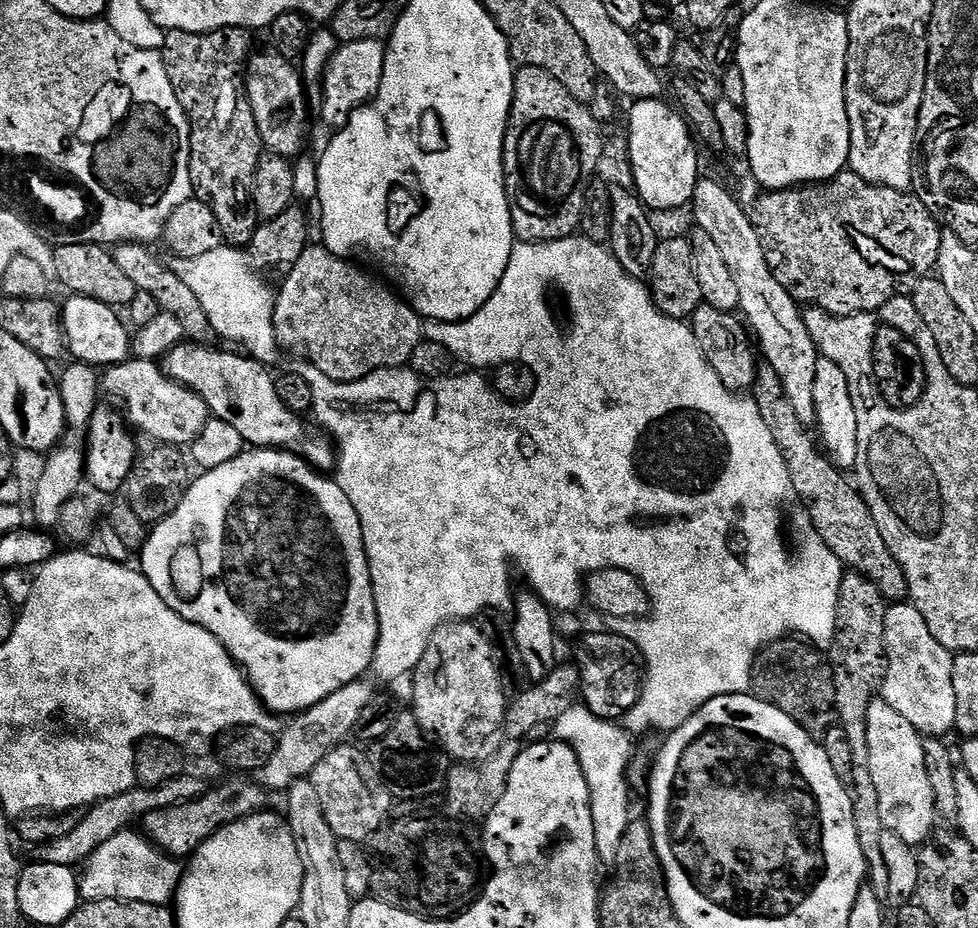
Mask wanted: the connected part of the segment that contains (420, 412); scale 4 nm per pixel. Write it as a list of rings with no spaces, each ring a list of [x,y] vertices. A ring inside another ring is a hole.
[[[577,234],[577,235],[574,235],[574,236],[567,236],[567,237],[566,237],[566,238],[562,238],[562,239],[561,239],[561,240],[557,240],[557,241],[555,241],[555,242],[553,242],[553,243],[550,243],[550,244],[531,244],[531,245],[529,245],[529,246],[516,246],[516,247],[513,247],[513,249],[512,249],[512,253],[511,253],[511,254],[510,254],[510,262],[509,262],[509,263],[508,263],[508,265],[507,265],[507,266],[506,266],[506,274],[502,274],[502,282],[498,282],[498,290],[494,290],[494,294],[490,294],[490,298],[489,298],[489,299],[488,299],[488,301],[487,301],[487,302],[486,302],[486,306],[482,306],[482,307],[481,307],[481,308],[479,308],[479,309],[478,309],[478,310],[477,310],[477,311],[476,311],[476,312],[475,312],[475,313],[474,313],[474,315],[472,315],[472,316],[471,316],[471,317],[470,317],[470,318],[466,318],[466,319],[465,319],[465,320],[441,320],[441,321],[439,321],[439,322],[428,322],[428,323],[425,323],[425,324],[424,324],[424,334],[423,334],[423,339],[425,339],[425,340],[433,340],[433,341],[434,341],[434,342],[438,342],[438,343],[439,343],[439,344],[441,344],[441,345],[442,345],[442,346],[446,346],[446,350],[450,350],[450,354],[451,354],[451,355],[452,355],[452,358],[453,358],[453,361],[456,361],[456,362],[459,362],[459,363],[460,363],[460,360],[461,360],[461,362],[462,362],[462,363],[464,363],[464,364],[469,364],[469,366],[470,366],[470,367],[472,367],[472,368],[489,368],[489,370],[495,370],[495,369],[497,369],[497,368],[499,368],[499,367],[500,367],[500,365],[501,365],[501,364],[525,364],[525,365],[526,365],[526,366],[530,366],[530,370],[534,370],[534,374],[535,374],[535,375],[536,375],[536,378],[537,378],[537,381],[539,381],[539,380],[540,380],[540,379],[541,379],[541,378],[542,378],[542,377],[543,377],[543,376],[560,376],[560,384],[538,384],[538,387],[537,387],[537,388],[536,388],[536,389],[535,389],[535,390],[534,390],[534,394],[533,394],[533,395],[532,395],[532,397],[530,397],[530,398],[529,398],[529,399],[528,399],[528,400],[525,400],[525,401],[524,401],[524,403],[523,403],[523,404],[510,404],[510,403],[508,403],[508,401],[507,401],[507,400],[504,400],[504,399],[502,399],[502,397],[500,397],[500,395],[499,395],[499,394],[498,394],[498,393],[496,393],[496,390],[495,390],[495,388],[493,388],[493,387],[492,387],[492,385],[491,385],[491,383],[489,383],[489,381],[488,381],[488,380],[487,380],[487,379],[485,379],[485,380],[483,380],[483,378],[482,378],[482,377],[480,377],[480,376],[459,376],[459,374],[453,374],[453,375],[450,375],[450,376],[445,376],[445,377],[444,377],[444,379],[442,379],[442,380],[426,380],[426,379],[424,379],[424,377],[422,377],[422,376],[418,376],[418,375],[416,375],[416,373],[415,373],[415,372],[413,372],[413,371],[412,371],[412,369],[411,369],[411,367],[408,367],[408,366],[405,366],[405,367],[402,367],[402,368],[383,368],[383,369],[382,369],[382,370],[378,370],[378,371],[377,371],[377,372],[375,372],[375,373],[374,373],[374,374],[370,374],[370,375],[369,375],[369,376],[367,376],[367,377],[366,377],[366,378],[362,378],[362,379],[361,379],[361,380],[355,380],[355,381],[354,381],[354,382],[338,382],[338,381],[337,381],[337,380],[335,380],[335,379],[334,379],[334,378],[326,378],[326,374],[322,374],[322,370],[318,370],[318,369],[317,369],[317,368],[316,368],[316,367],[315,367],[315,366],[314,366],[314,365],[313,365],[313,364],[309,364],[309,363],[307,363],[307,362],[300,362],[300,363],[297,363],[297,365],[295,365],[295,368],[294,368],[294,370],[295,370],[295,372],[297,372],[297,373],[298,373],[298,375],[299,375],[299,376],[301,376],[301,377],[302,377],[302,378],[306,378],[306,382],[310,382],[310,386],[311,386],[311,387],[312,387],[312,393],[313,393],[313,394],[314,394],[314,402],[313,402],[313,403],[312,403],[312,412],[313,412],[313,413],[314,413],[314,417],[315,417],[315,416],[316,416],[316,420],[317,420],[317,421],[316,421],[316,420],[315,420],[315,423],[316,423],[316,424],[317,424],[317,425],[319,425],[319,427],[320,427],[320,428],[321,428],[321,429],[323,429],[323,431],[325,431],[325,432],[327,432],[327,433],[328,433],[328,435],[329,435],[329,436],[331,436],[331,437],[332,437],[332,439],[333,439],[333,441],[334,441],[334,444],[335,444],[335,447],[336,447],[336,448],[337,448],[337,449],[338,449],[338,459],[337,459],[337,461],[336,461],[336,467],[335,467],[335,469],[334,469],[334,479],[335,479],[335,482],[336,482],[336,484],[337,484],[337,485],[338,485],[338,486],[342,486],[342,490],[343,490],[343,491],[344,491],[344,493],[345,493],[345,494],[346,494],[346,498],[350,498],[350,506],[354,506],[354,510],[358,510],[358,522],[362,522],[362,538],[363,538],[363,539],[364,539],[364,545],[365,545],[365,546],[366,546],[366,558],[367,558],[367,559],[368,559],[368,565],[369,565],[369,566],[370,566],[370,582],[371,582],[371,583],[372,583],[372,585],[373,585],[373,586],[374,586],[374,598],[375,598],[375,599],[376,599],[376,605],[377,605],[377,606],[378,606],[378,642],[377,642],[377,643],[376,643],[376,653],[375,653],[375,654],[374,654],[374,658],[373,658],[373,659],[372,659],[372,666],[371,666],[371,671],[372,671],[372,672],[373,672],[373,673],[375,673],[375,672],[376,672],[376,676],[377,676],[377,678],[378,678],[378,679],[380,679],[380,680],[400,680],[400,679],[402,679],[402,678],[403,678],[403,676],[404,676],[404,675],[405,675],[405,676],[404,676],[404,679],[405,679],[405,677],[407,677],[407,676],[408,676],[408,675],[409,675],[409,674],[411,674],[411,673],[413,673],[413,672],[415,672],[415,671],[416,671],[416,667],[417,667],[417,666],[418,666],[418,662],[422,662],[422,654],[426,654],[426,646],[427,646],[427,645],[428,645],[428,643],[429,643],[429,642],[430,642],[430,638],[431,638],[431,637],[432,637],[432,636],[433,636],[433,635],[434,635],[434,634],[435,634],[435,632],[436,632],[436,629],[437,629],[437,628],[440,628],[440,627],[442,627],[442,626],[443,626],[443,625],[444,625],[444,624],[446,624],[446,623],[449,623],[449,622],[455,622],[455,621],[458,621],[458,620],[467,620],[467,621],[471,621],[471,620],[472,620],[472,619],[473,619],[473,618],[476,618],[476,617],[479,617],[479,615],[480,615],[480,613],[481,613],[481,612],[484,612],[484,611],[486,611],[486,610],[487,610],[487,609],[488,609],[488,608],[498,608],[498,609],[501,609],[501,610],[508,610],[508,609],[511,609],[511,608],[512,608],[512,607],[513,607],[513,604],[514,604],[514,591],[513,591],[513,592],[512,592],[512,564],[517,564],[517,566],[518,566],[518,567],[520,567],[520,568],[521,568],[521,570],[522,570],[522,571],[524,571],[524,576],[525,576],[525,578],[526,578],[526,579],[528,579],[528,584],[529,584],[529,586],[530,586],[530,587],[532,587],[532,588],[529,588],[529,589],[531,589],[531,591],[532,591],[532,592],[533,592],[533,593],[535,593],[535,595],[537,595],[537,596],[539,596],[539,597],[540,597],[540,599],[541,599],[541,600],[543,600],[543,601],[544,601],[544,603],[545,603],[545,604],[547,604],[547,605],[548,605],[548,607],[549,607],[549,608],[551,608],[551,609],[553,609],[553,610],[555,610],[555,611],[556,611],[556,613],[555,613],[555,614],[554,614],[554,615],[553,615],[553,620],[554,620],[554,622],[555,622],[555,632],[556,632],[556,634],[557,634],[557,637],[560,637],[560,638],[564,638],[564,636],[573,636],[573,638],[576,638],[576,637],[579,637],[579,636],[580,636],[580,635],[583,635],[583,634],[584,634],[584,633],[585,633],[585,630],[586,630],[586,627],[585,627],[585,628],[584,628],[584,622],[583,622],[583,620],[582,620],[582,619],[581,619],[581,618],[580,618],[580,617],[579,617],[579,616],[578,616],[578,615],[577,615],[577,614],[576,614],[576,613],[574,613],[574,612],[572,612],[572,611],[570,611],[570,610],[571,610],[571,608],[576,608],[576,607],[578,607],[578,606],[579,606],[579,604],[582,604],[582,601],[583,601],[583,600],[584,600],[584,599],[585,599],[585,594],[584,594],[584,581],[585,581],[585,579],[586,579],[586,577],[587,577],[587,575],[588,575],[588,573],[589,573],[589,572],[597,572],[597,571],[598,571],[598,570],[602,570],[602,569],[603,569],[603,568],[617,568],[617,569],[618,569],[618,570],[626,570],[626,571],[627,571],[627,572],[629,572],[629,573],[630,573],[630,574],[634,574],[634,575],[635,575],[635,576],[636,576],[636,577],[638,577],[638,578],[639,578],[639,579],[640,579],[640,585],[641,585],[641,586],[643,586],[643,587],[644,587],[644,589],[645,589],[645,590],[646,590],[646,591],[648,591],[648,599],[649,599],[649,601],[651,601],[651,603],[652,603],[652,604],[653,604],[653,605],[654,605],[654,615],[653,615],[653,616],[652,616],[652,617],[651,617],[651,620],[652,620],[652,619],[653,619],[653,620],[652,620],[652,652],[653,652],[653,656],[650,656],[650,696],[651,696],[651,692],[652,692],[652,700],[653,700],[653,704],[647,704],[647,702],[644,702],[644,703],[638,703],[638,704],[636,704],[636,705],[635,705],[635,706],[633,706],[633,707],[632,707],[632,709],[631,709],[631,710],[629,710],[629,712],[628,712],[628,713],[627,713],[627,714],[625,714],[625,715],[624,715],[624,716],[623,716],[623,718],[622,718],[622,725],[623,725],[623,724],[624,724],[624,728],[625,728],[625,730],[626,730],[626,731],[628,731],[628,732],[633,732],[633,734],[634,734],[634,735],[636,735],[636,736],[644,736],[644,735],[646,735],[646,734],[647,734],[647,732],[652,732],[652,731],[656,731],[656,732],[660,732],[660,733],[659,733],[659,734],[667,734],[667,733],[670,733],[670,732],[672,732],[672,731],[673,731],[673,730],[674,730],[674,729],[675,729],[675,728],[677,728],[677,727],[678,727],[678,726],[682,726],[682,725],[683,725],[683,724],[684,724],[684,723],[685,723],[685,722],[687,722],[687,720],[688,720],[688,719],[689,719],[689,718],[691,718],[691,717],[692,717],[692,716],[693,716],[693,715],[694,715],[694,714],[695,714],[695,713],[696,713],[696,711],[697,711],[697,710],[698,710],[698,709],[699,709],[699,708],[701,708],[701,707],[702,707],[702,706],[706,706],[706,702],[710,702],[710,701],[711,701],[711,700],[713,700],[713,699],[714,699],[714,698],[718,698],[718,697],[719,697],[719,696],[742,696],[742,695],[745,695],[745,693],[747,693],[747,692],[748,692],[748,691],[749,691],[749,689],[751,689],[751,687],[752,687],[752,667],[753,667],[753,666],[754,666],[754,662],[755,662],[755,661],[756,661],[756,655],[758,655],[758,654],[759,654],[759,653],[760,653],[760,651],[759,651],[759,650],[758,650],[758,647],[759,647],[759,645],[760,645],[760,644],[761,644],[761,642],[763,642],[763,641],[764,641],[764,640],[772,640],[772,639],[773,639],[773,638],[774,638],[774,637],[775,637],[775,636],[776,636],[776,635],[778,635],[778,633],[779,633],[779,632],[784,632],[784,631],[786,631],[786,630],[799,630],[799,632],[801,632],[801,633],[803,633],[803,634],[806,634],[806,635],[807,635],[807,637],[809,637],[809,638],[814,638],[814,642],[815,642],[815,643],[816,643],[816,645],[818,645],[818,646],[819,646],[819,647],[820,647],[820,648],[821,648],[821,649],[824,649],[824,650],[828,650],[828,649],[831,649],[831,646],[832,646],[832,639],[833,639],[833,638],[834,638],[834,634],[835,634],[835,633],[836,633],[836,607],[837,607],[837,606],[838,606],[838,594],[839,594],[839,593],[840,593],[840,583],[841,583],[841,582],[842,582],[842,578],[843,578],[843,577],[844,577],[844,573],[845,573],[845,571],[846,571],[846,569],[845,569],[845,567],[844,567],[844,565],[843,565],[843,564],[841,564],[841,563],[840,563],[840,560],[839,560],[839,559],[838,559],[838,558],[834,558],[834,554],[830,554],[830,550],[829,550],[829,549],[828,549],[828,547],[826,547],[826,545],[824,545],[824,543],[822,543],[822,541],[821,541],[821,540],[819,540],[819,539],[818,539],[818,538],[817,538],[817,537],[816,537],[816,535],[815,535],[815,534],[812,534],[812,535],[809,535],[809,540],[808,540],[808,548],[804,548],[804,549],[802,549],[802,550],[801,550],[801,552],[800,552],[800,557],[798,557],[798,558],[797,558],[797,560],[792,560],[792,556],[791,556],[791,554],[790,554],[790,553],[788,553],[788,548],[787,548],[787,546],[786,546],[786,545],[784,545],[784,532],[783,532],[783,528],[784,528],[784,524],[783,524],[783,522],[782,522],[782,521],[780,521],[780,507],[782,507],[782,506],[783,506],[783,504],[784,504],[784,503],[786,503],[786,502],[787,502],[787,500],[788,500],[788,496],[789,496],[789,500],[790,500],[790,493],[791,493],[791,492],[792,492],[792,483],[791,483],[791,482],[790,482],[790,474],[789,474],[789,473],[788,473],[788,471],[787,471],[787,470],[786,470],[786,462],[785,462],[785,461],[784,461],[784,459],[783,459],[783,458],[782,458],[782,450],[778,450],[778,442],[774,442],[774,437],[772,437],[772,435],[771,435],[771,434],[770,434],[770,430],[769,430],[769,429],[768,429],[768,427],[766,427],[766,422],[762,422],[762,414],[758,414],[758,406],[757,406],[757,405],[756,405],[756,403],[754,403],[754,402],[753,402],[753,400],[752,400],[752,399],[750,399],[750,398],[745,398],[745,397],[744,397],[744,396],[743,396],[743,395],[740,395],[740,394],[737,394],[737,393],[735,393],[735,392],[731,392],[731,390],[730,390],[730,389],[729,389],[729,388],[727,388],[727,387],[726,387],[726,386],[722,386],[722,378],[718,378],[718,374],[714,374],[714,370],[713,370],[713,369],[712,369],[712,367],[711,367],[711,366],[709,366],[709,365],[708,365],[708,363],[707,363],[707,362],[706,362],[706,358],[705,358],[705,357],[704,357],[704,355],[703,355],[703,354],[702,354],[702,350],[701,350],[701,349],[700,349],[700,347],[699,347],[699,346],[698,346],[698,342],[697,342],[697,341],[696,341],[696,339],[695,339],[695,338],[694,338],[694,334],[693,334],[693,333],[692,333],[692,330],[691,330],[691,327],[689,327],[689,325],[688,325],[688,324],[687,324],[687,323],[685,323],[685,321],[683,321],[683,320],[675,320],[675,319],[674,319],[674,318],[670,318],[670,317],[669,317],[669,316],[664,316],[664,315],[663,315],[663,314],[662,314],[662,313],[660,313],[660,312],[659,312],[659,310],[657,310],[657,308],[656,308],[656,307],[655,307],[655,306],[654,306],[654,302],[653,302],[653,301],[652,301],[652,293],[651,293],[651,291],[649,291],[649,289],[648,289],[648,288],[647,288],[647,287],[645,287],[645,285],[644,285],[644,284],[643,284],[643,283],[641,283],[641,281],[638,281],[638,280],[635,280],[635,279],[634,279],[634,278],[633,278],[633,276],[631,276],[631,275],[630,275],[630,274],[626,274],[626,270],[622,270],[622,266],[618,266],[618,262],[617,262],[617,261],[616,261],[616,259],[615,259],[615,258],[613,258],[613,256],[612,256],[612,254],[611,254],[611,251],[609,251],[609,249],[608,249],[608,248],[607,248],[607,247],[605,247],[605,245],[603,245],[603,244],[595,244],[595,242],[593,242],[593,241],[590,241],[590,240],[588,240],[588,239],[587,239],[587,237],[585,237],[585,236],[584,236],[584,235],[581,235],[581,234]],[[534,252],[542,252],[542,260],[540,260],[540,264],[538,264],[538,262],[536,262],[536,260],[534,260]],[[548,256],[552,256],[552,264],[560,264],[560,284],[564,284],[564,293],[563,293],[563,294],[562,294],[562,296],[563,296],[563,299],[568,299],[568,302],[566,302],[566,312],[576,312],[576,336],[572,336],[572,332],[571,332],[571,331],[570,331],[570,329],[568,329],[568,328],[567,328],[567,327],[565,327],[565,328],[563,328],[563,327],[562,327],[562,324],[561,324],[561,321],[560,321],[560,320],[559,320],[559,319],[556,319],[556,318],[554,318],[554,313],[552,313],[552,312],[551,312],[551,310],[550,310],[550,309],[548,309],[548,296],[550,296],[550,289],[548,289],[548,288],[547,288],[547,286],[546,286],[546,285],[544,285],[544,264],[548,264]],[[550,321],[552,321],[552,340],[548,340],[548,336],[547,336],[547,334],[546,334],[546,333],[547,333],[547,326],[548,326],[548,324],[549,324],[549,322],[550,322]],[[556,336],[564,336],[564,345],[562,345],[562,346],[561,346],[561,348],[559,348],[559,346],[557,346],[557,345],[556,345]],[[560,355],[564,355],[564,360],[565,360],[565,362],[566,362],[566,363],[568,363],[568,364],[572,364],[572,363],[574,363],[574,362],[575,362],[575,360],[576,360],[576,372],[570,372],[570,370],[566,370],[566,366],[564,366],[564,360],[563,360],[563,358],[562,358],[562,357],[560,357]]]

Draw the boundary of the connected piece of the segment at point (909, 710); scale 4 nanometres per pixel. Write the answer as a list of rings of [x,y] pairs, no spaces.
[[[896,602],[891,605],[884,619],[886,622],[886,634],[884,635],[884,654],[888,658],[888,669],[886,670],[886,678],[884,684],[880,687],[880,696],[883,700],[895,710],[896,713],[902,714],[902,718],[906,718],[906,722],[910,722],[910,726],[914,726],[914,730],[918,730],[921,736],[925,738],[944,738],[947,732],[950,733],[956,726],[956,703],[954,702],[954,662],[952,661],[953,653],[946,650],[946,646],[942,646],[942,642],[938,642],[938,638],[934,638],[934,634],[930,634],[930,626],[926,626],[926,618],[922,618],[922,614],[918,614],[918,610],[911,602]]]

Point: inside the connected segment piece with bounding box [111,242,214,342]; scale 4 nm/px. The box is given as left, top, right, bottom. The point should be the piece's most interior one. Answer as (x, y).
(150, 275)

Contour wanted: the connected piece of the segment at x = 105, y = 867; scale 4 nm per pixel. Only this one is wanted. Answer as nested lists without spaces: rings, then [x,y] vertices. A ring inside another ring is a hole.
[[[125,830],[102,842],[94,854],[85,860],[78,876],[78,896],[81,901],[125,900],[147,904],[173,903],[182,875],[182,864],[175,856],[157,848],[147,836],[136,830]]]

